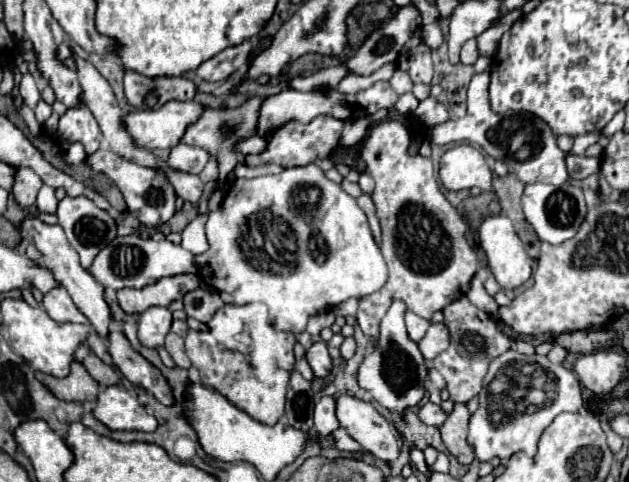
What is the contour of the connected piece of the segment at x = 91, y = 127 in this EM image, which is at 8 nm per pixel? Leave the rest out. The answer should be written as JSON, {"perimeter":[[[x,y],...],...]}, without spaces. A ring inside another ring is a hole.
{"perimeter":[[[84,102],[66,110],[66,114],[60,118],[58,132],[68,142],[80,142],[86,148],[86,154],[96,152],[102,138],[98,122],[92,118],[92,112],[88,106],[84,106]]]}

